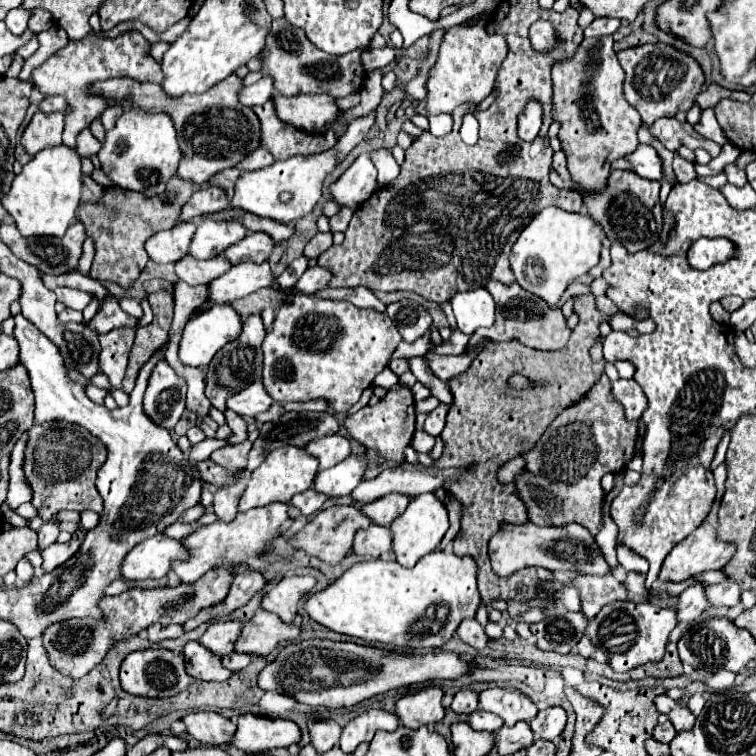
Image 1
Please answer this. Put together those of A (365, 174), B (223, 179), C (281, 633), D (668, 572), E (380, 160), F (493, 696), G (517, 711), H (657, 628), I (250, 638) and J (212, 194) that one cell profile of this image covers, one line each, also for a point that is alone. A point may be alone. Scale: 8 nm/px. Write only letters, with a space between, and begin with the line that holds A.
A
B
C I
D
E
F G
H
J

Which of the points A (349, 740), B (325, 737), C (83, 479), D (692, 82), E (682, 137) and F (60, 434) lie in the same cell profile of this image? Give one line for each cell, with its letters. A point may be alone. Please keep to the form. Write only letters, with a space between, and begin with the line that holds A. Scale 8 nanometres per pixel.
A
B
C F
D
E

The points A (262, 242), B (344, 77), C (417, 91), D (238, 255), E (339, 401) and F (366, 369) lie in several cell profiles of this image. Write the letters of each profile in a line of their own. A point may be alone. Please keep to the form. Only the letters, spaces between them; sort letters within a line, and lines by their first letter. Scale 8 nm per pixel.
A D
B
C
E F

